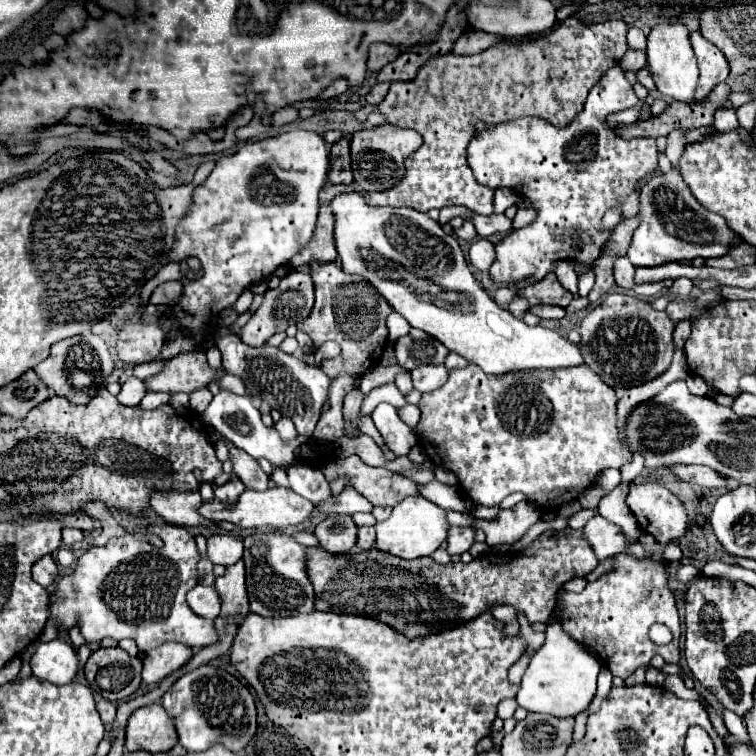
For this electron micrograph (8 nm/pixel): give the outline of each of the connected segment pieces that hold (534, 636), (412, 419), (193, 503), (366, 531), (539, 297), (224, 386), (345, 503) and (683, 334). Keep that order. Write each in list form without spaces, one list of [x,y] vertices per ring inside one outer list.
[[[523,612],[517,614],[517,616],[519,616],[519,624],[521,624],[521,636],[527,640],[527,652],[541,648],[543,642],[545,642],[545,636],[543,636],[541,632],[535,632],[535,630],[531,628],[531,624],[527,622],[527,618],[525,618]]]
[[[405,404],[403,408],[399,408],[399,416],[401,418],[409,418],[409,426],[415,428],[419,422],[419,408],[413,404]]]
[[[199,490],[195,492],[151,492],[151,508],[163,516],[169,524],[179,524],[185,528],[217,528],[213,522],[205,522],[197,514],[197,506],[201,506]]]
[[[363,526],[359,528],[359,536],[357,536],[357,546],[361,550],[371,550],[375,544],[375,530],[371,526]]]
[[[547,274],[541,282],[535,282],[527,288],[523,288],[519,292],[519,296],[527,298],[533,306],[535,304],[553,304],[553,306],[565,308],[573,300],[573,296],[565,288],[561,288],[555,274]]]
[[[225,373],[213,382],[218,383],[221,390],[229,390],[241,396],[247,396],[247,390],[241,378]]]
[[[354,488],[344,489],[339,496],[329,496],[327,500],[315,504],[315,510],[323,514],[355,514],[355,512],[371,512],[373,506],[361,498]]]
[[[685,320],[685,322],[679,322],[675,326],[675,334],[673,334],[673,342],[677,348],[683,348],[685,340],[689,338],[689,332],[691,332],[691,322]]]

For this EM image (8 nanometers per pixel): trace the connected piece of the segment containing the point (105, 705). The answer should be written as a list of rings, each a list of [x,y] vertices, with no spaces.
[[[100,698],[96,704],[97,711],[101,714],[101,720],[105,726],[109,726],[113,720],[115,720],[115,712],[117,712],[117,706],[115,703]]]

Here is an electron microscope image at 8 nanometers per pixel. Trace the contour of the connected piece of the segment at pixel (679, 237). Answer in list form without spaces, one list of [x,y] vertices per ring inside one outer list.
[[[679,166],[669,172],[659,172],[653,180],[645,184],[641,192],[641,224],[635,230],[635,246],[629,246],[627,258],[633,266],[663,266],[669,262],[681,262],[687,258],[717,258],[729,252],[733,242],[733,230],[727,226],[725,218],[709,212],[693,196],[685,184]]]

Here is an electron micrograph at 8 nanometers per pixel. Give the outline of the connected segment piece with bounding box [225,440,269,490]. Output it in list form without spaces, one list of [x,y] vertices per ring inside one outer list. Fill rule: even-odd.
[[[225,440],[225,444],[229,448],[229,460],[233,462],[233,472],[243,480],[243,484],[251,490],[265,490],[269,484],[269,478],[259,466],[259,462],[255,458],[249,458],[249,454],[239,450],[231,442]]]

